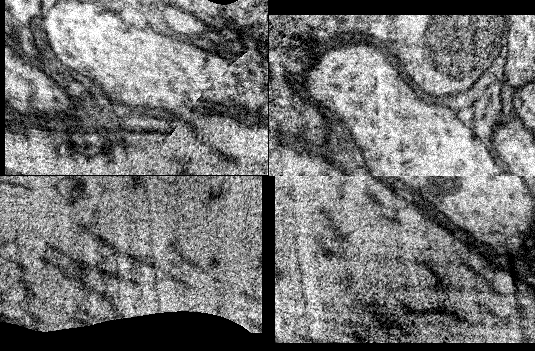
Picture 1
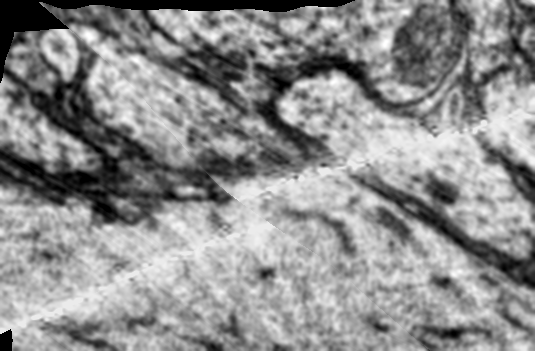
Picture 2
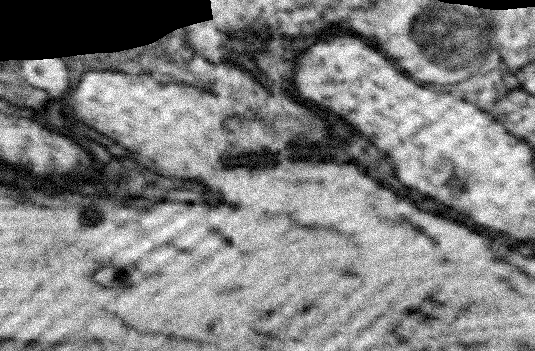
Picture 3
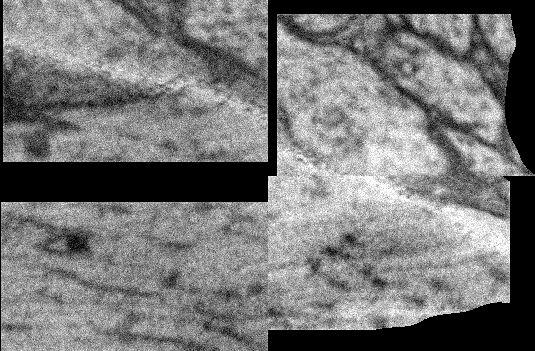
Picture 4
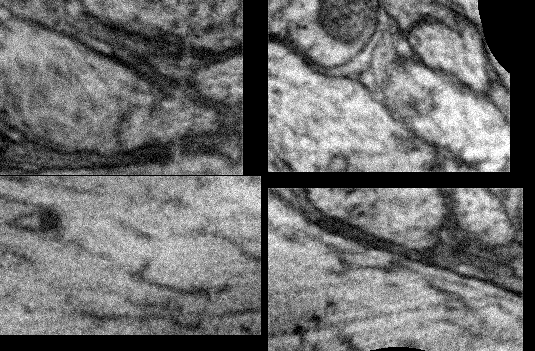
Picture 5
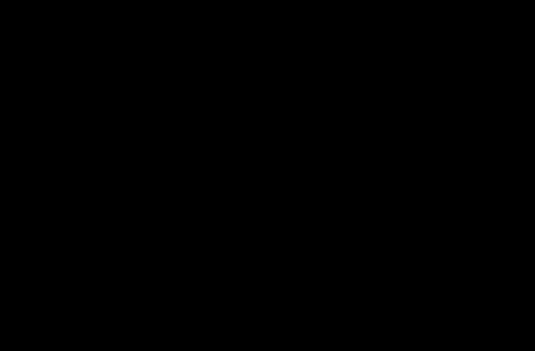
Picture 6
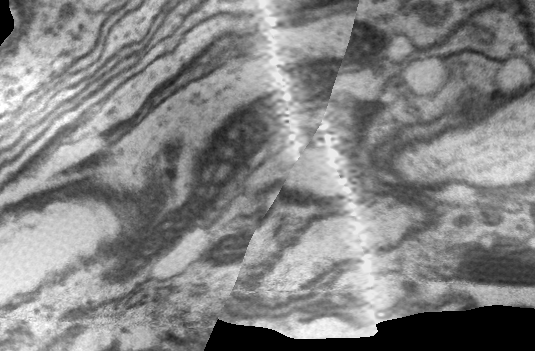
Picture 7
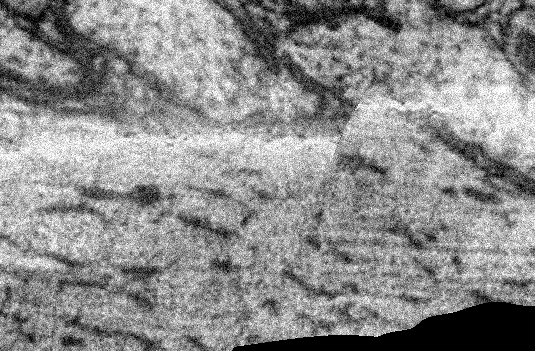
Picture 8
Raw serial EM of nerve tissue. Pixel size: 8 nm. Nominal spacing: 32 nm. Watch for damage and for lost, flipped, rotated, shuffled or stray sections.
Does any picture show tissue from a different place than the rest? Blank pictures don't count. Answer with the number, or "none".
7

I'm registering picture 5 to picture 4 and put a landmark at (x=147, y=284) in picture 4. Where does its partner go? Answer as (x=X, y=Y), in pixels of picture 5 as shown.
(x=115, y=279)

